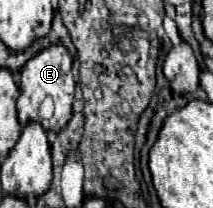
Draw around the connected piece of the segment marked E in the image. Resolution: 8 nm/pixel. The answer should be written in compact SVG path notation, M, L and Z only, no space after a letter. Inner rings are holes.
M51 45L49 49L41 51L37 57L27 61L23 71L19 73L19 93L21 93L19 99L17 99L19 123L21 125L41 123L45 131L59 133L71 119L71 105L73 105L73 99L75 99L75 81L73 81L73 73L71 73L71 55L69 55L69 51L63 45ZM45 95L53 97L55 113L53 113L51 119L41 121L39 115L37 115L37 107L45 99Z

